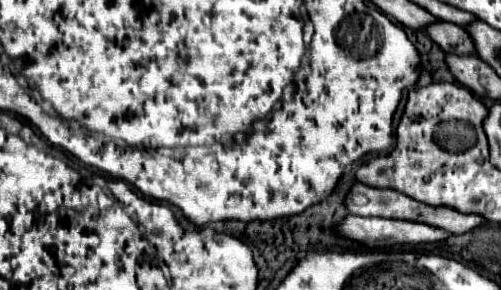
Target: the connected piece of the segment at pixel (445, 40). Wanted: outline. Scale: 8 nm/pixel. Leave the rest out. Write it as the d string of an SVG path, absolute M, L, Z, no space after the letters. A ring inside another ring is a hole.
M438 21L436 25L426 27L428 35L446 51L456 55L476 55L474 39L460 25L450 25L446 21Z

